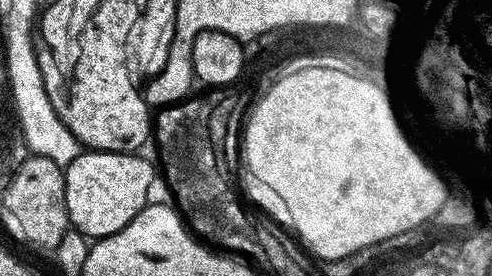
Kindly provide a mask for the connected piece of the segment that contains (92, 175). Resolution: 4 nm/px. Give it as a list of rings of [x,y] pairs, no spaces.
[[[93,150],[89,152],[79,152],[76,160],[72,160],[70,165],[65,167],[66,176],[66,207],[70,217],[70,225],[77,233],[90,240],[107,238],[124,224],[128,224],[147,205],[148,184],[156,176],[156,170],[149,161],[139,158],[137,153],[114,153],[111,150]]]

